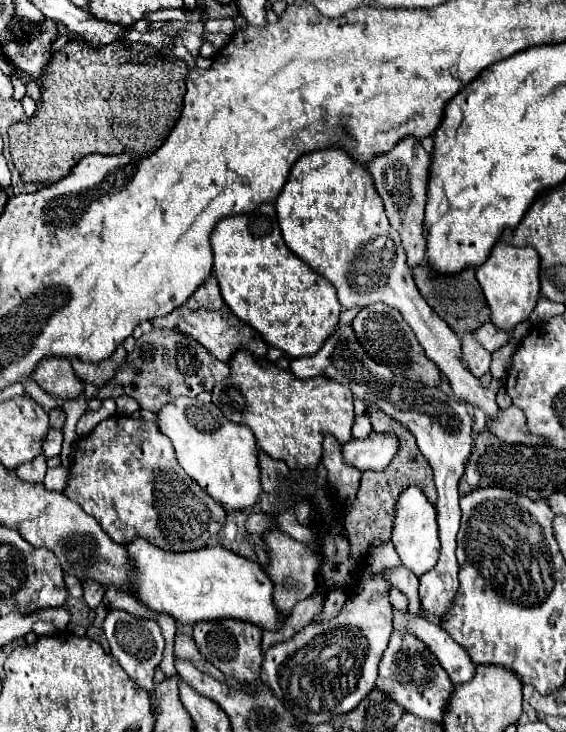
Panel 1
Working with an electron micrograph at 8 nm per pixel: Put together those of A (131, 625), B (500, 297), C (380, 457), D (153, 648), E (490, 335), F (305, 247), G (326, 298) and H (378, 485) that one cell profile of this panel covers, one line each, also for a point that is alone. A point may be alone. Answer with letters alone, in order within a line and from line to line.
A D
B
C
E
F
G
H

